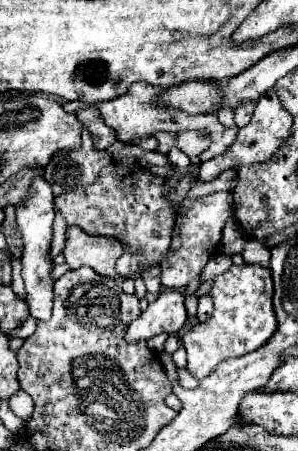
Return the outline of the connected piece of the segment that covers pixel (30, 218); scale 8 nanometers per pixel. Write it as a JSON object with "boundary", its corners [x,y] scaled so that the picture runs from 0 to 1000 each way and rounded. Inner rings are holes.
{"boundary":[[[121,392],[107,406],[107,419],[94,437],[54,459],[54,490],[60,508],[81,530],[81,561],[67,570],[74,579],[74,619],[87,632],[87,672],[101,685],[101,698],[128,712],[161,712],[174,698],[174,574],[168,574],[168,539],[174,539],[174,494],[181,494],[181,463],[174,463],[174,419],[141,397]]]}

